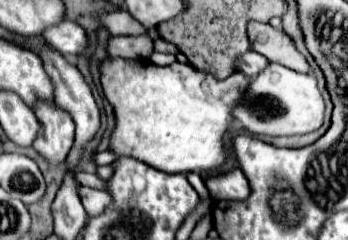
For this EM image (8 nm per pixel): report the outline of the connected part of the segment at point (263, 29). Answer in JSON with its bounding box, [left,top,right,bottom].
[248,22,310,72]

